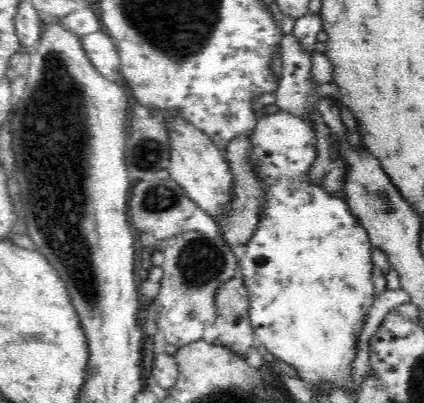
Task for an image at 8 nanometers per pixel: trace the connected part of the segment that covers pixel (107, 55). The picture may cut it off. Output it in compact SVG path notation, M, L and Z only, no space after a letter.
M98 30L81 37L80 42L88 59L100 75L113 82L120 77L120 56L107 33Z

